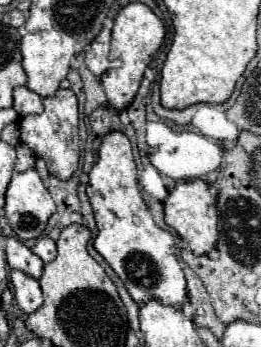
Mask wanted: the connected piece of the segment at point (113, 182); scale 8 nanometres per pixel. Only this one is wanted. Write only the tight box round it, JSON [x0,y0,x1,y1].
[87,130,187,308]

